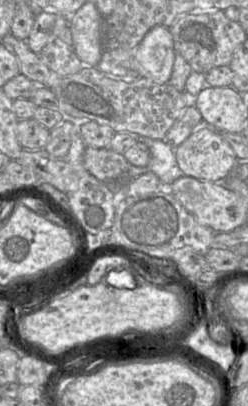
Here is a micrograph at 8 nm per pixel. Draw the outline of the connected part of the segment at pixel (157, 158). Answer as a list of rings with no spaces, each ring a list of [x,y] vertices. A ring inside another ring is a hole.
[[[139,137],[138,140],[145,143],[149,148],[150,161],[144,167],[129,164],[126,179],[133,179],[142,173],[151,171],[159,177],[163,186],[169,186],[183,175],[175,158],[175,148],[170,146],[164,139]]]

